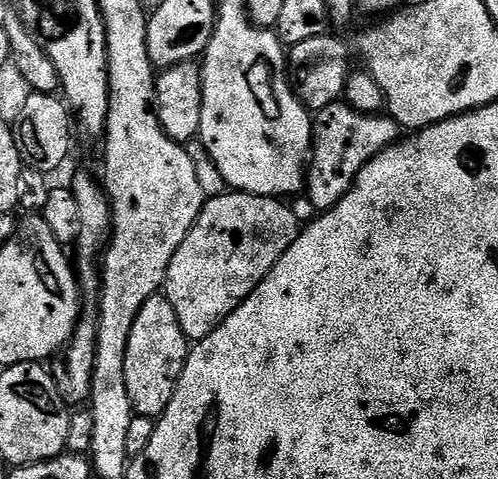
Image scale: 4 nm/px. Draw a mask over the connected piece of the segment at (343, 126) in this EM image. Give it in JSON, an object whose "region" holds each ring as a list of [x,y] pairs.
{"region":[[[343,100],[332,102],[327,108],[316,111],[313,119],[313,148],[305,172],[305,190],[317,211],[335,208],[355,184],[359,172],[379,152],[392,146],[402,137],[403,127],[388,112],[366,114],[348,106]]]}

